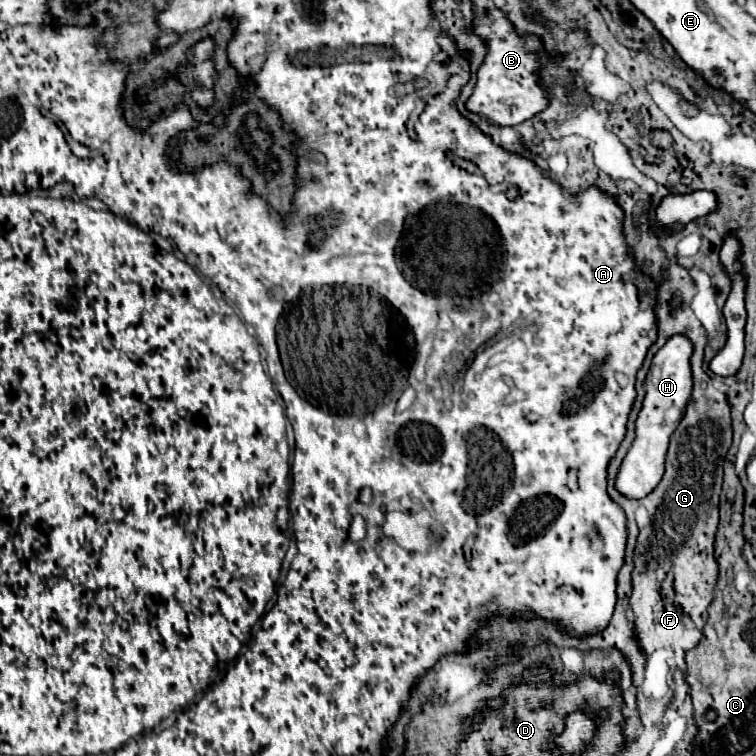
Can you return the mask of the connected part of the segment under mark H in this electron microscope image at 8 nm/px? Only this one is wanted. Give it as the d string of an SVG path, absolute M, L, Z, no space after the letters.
M674 335L652 359L652 367L646 377L646 399L636 419L636 439L628 455L624 457L620 473L616 477L616 489L630 499L646 497L664 475L670 435L676 431L692 399L692 383L694 383L690 369L692 353L694 353L692 341L684 335Z

